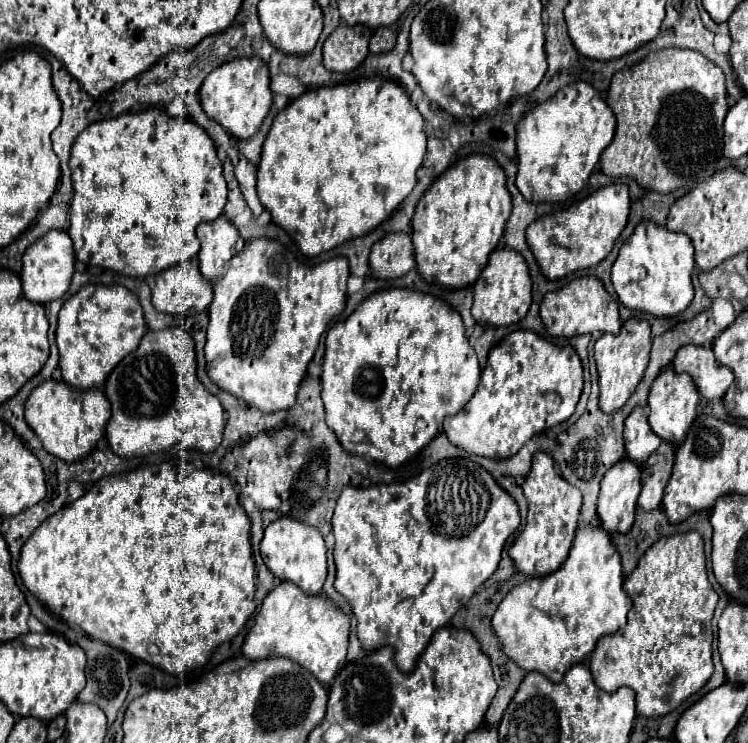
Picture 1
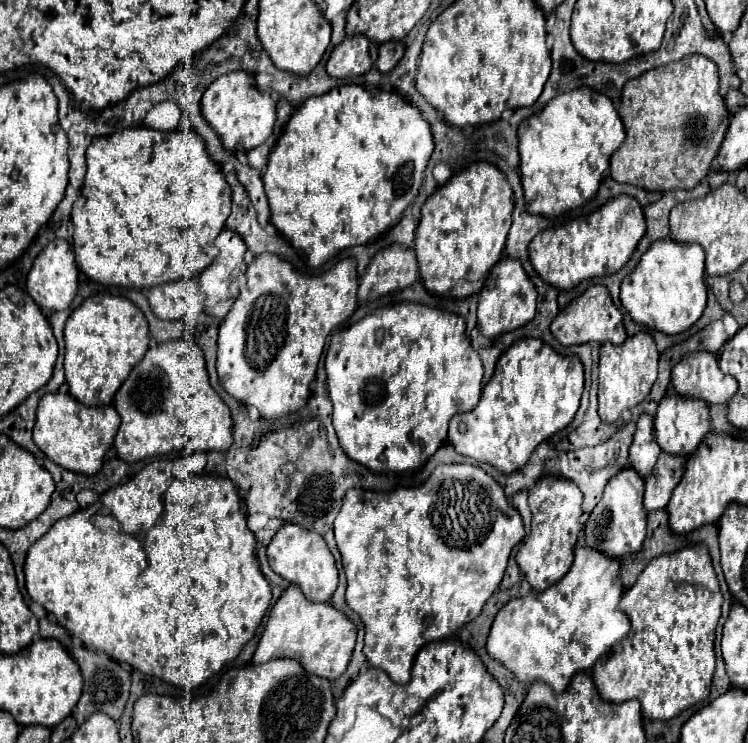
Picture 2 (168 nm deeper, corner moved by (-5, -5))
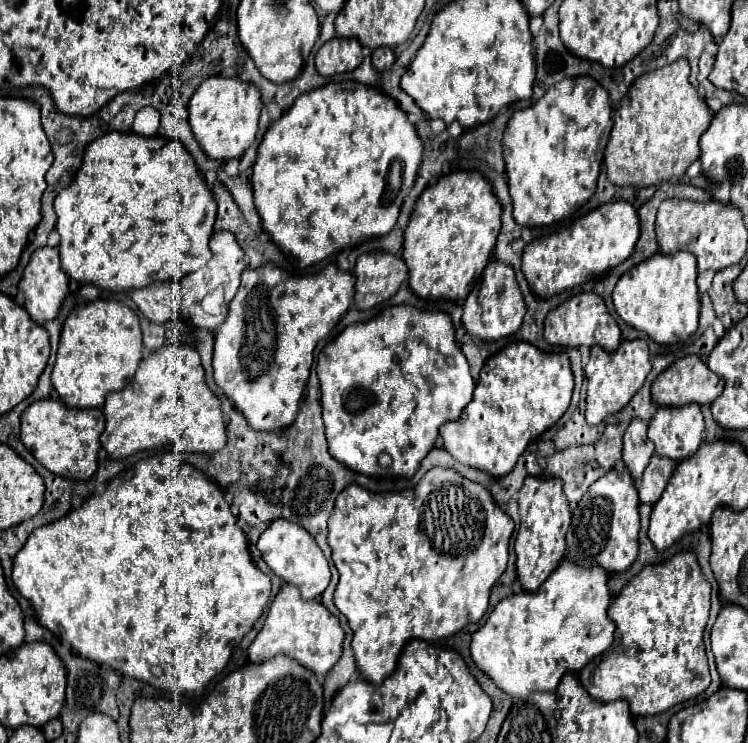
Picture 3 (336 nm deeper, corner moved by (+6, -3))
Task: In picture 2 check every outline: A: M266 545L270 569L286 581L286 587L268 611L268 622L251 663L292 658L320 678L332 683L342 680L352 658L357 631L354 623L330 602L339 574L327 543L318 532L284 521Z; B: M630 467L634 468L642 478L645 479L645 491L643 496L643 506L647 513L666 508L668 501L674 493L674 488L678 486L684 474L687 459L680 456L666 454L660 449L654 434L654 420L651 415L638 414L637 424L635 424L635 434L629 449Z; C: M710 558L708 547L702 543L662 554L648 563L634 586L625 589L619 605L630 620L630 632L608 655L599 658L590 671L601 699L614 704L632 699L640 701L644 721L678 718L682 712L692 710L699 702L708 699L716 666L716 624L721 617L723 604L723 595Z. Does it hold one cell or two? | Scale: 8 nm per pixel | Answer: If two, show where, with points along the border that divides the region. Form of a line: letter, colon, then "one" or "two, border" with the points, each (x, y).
A: two, border (286, 584), (295, 584), (312, 601), (329, 602)
B: two, border (662, 451), (657, 457), (650, 473), (644, 478)
C: one

